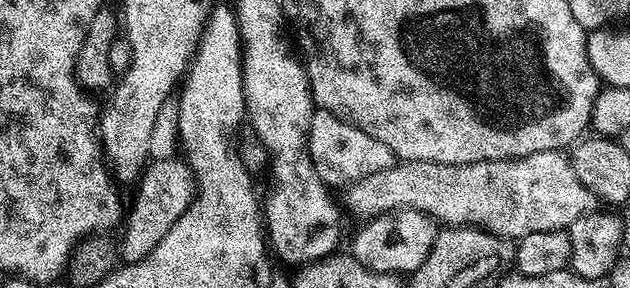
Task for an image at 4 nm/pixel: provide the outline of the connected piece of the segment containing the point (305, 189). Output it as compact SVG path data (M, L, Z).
M308 157L303 161L299 173L292 174L292 182L284 182L284 178L270 178L270 184L275 186L276 194L266 194L262 206L262 222L267 227L266 238L274 254L276 249L282 261L303 264L337 253L341 207L338 202L336 207L335 200L328 195L331 194L329 187L318 176L312 159Z

